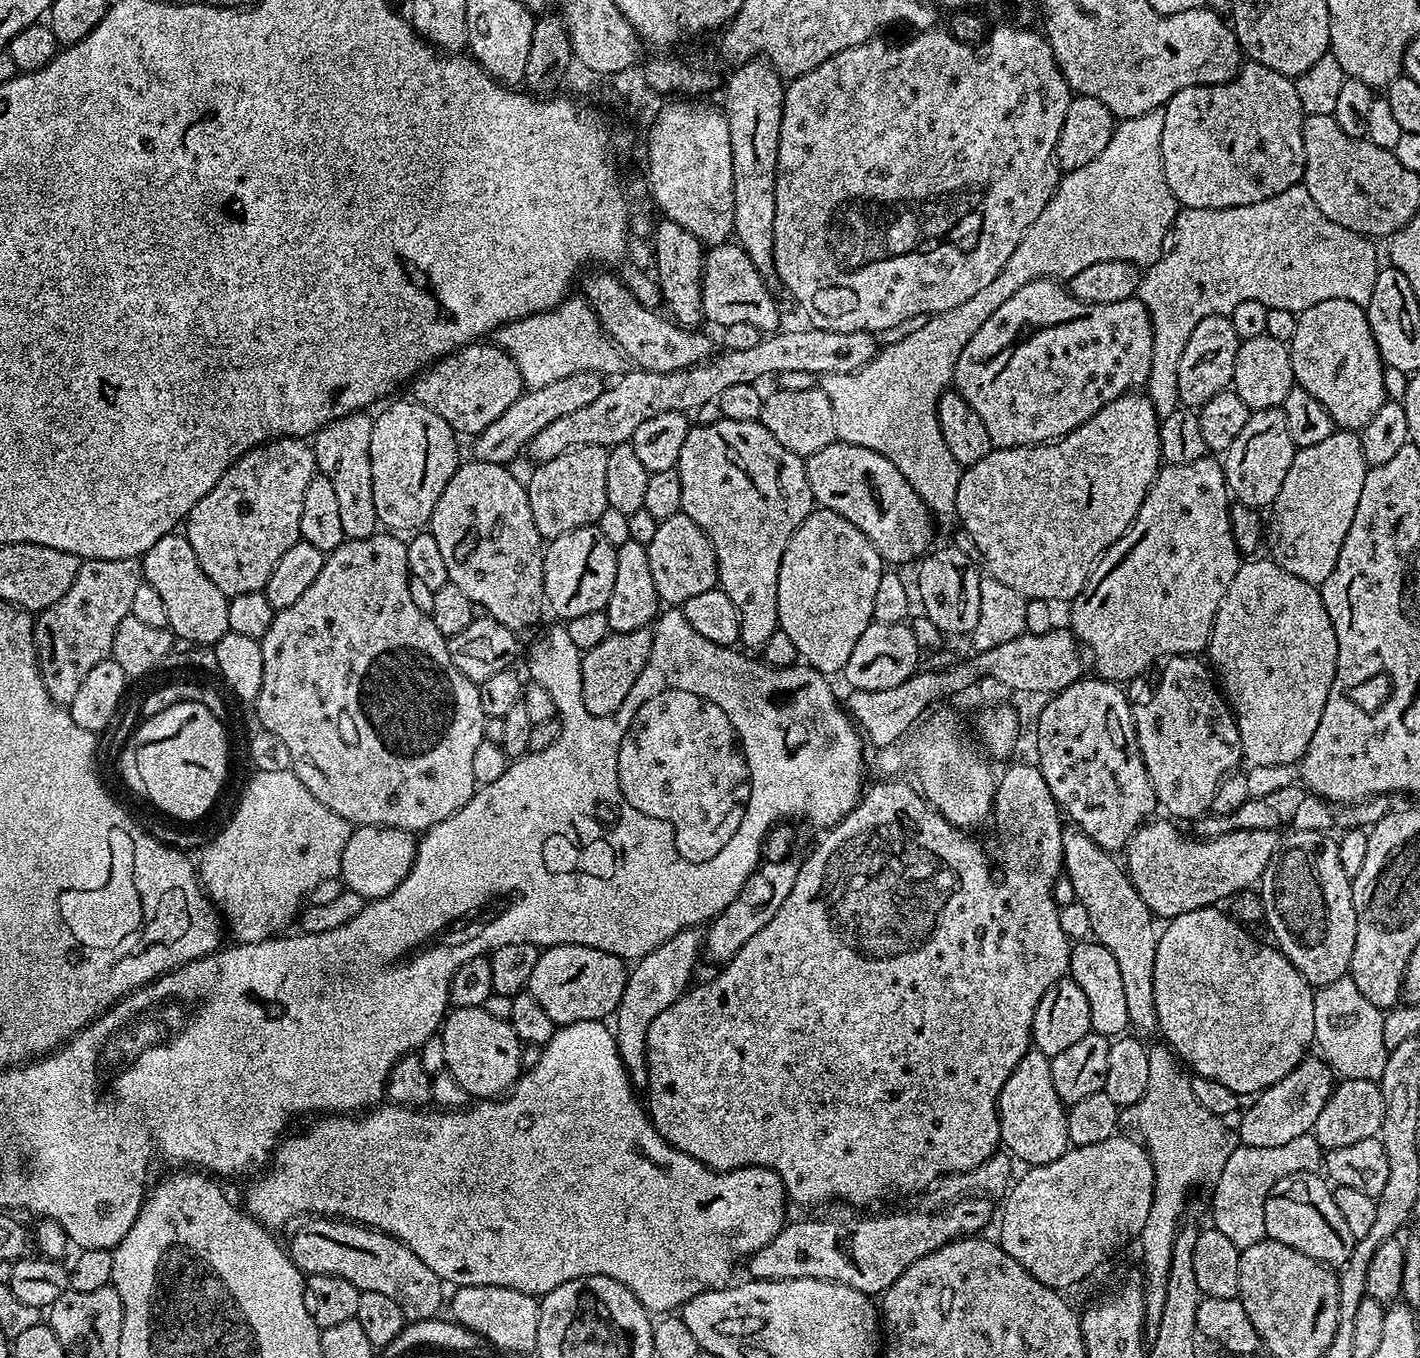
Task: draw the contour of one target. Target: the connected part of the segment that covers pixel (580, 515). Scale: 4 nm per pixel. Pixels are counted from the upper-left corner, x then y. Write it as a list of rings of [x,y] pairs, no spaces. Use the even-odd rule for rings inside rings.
[[[581,444],[554,458],[537,463],[532,477],[527,477],[530,514],[534,514],[534,526],[538,526],[541,541],[547,542],[570,530],[587,528],[599,521],[608,509],[606,498],[606,458],[608,449],[593,444]]]

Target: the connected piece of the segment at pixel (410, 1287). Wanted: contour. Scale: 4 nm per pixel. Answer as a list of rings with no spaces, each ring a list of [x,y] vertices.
[[[308,1218],[304,1225],[286,1244],[289,1259],[293,1260],[301,1272],[308,1276],[330,1274],[346,1278],[350,1286],[359,1292],[377,1292],[386,1294],[398,1302],[405,1321],[431,1320],[437,1315],[440,1307],[446,1304],[446,1285],[444,1281],[403,1244],[385,1232],[366,1228],[363,1224],[354,1224],[339,1218]]]

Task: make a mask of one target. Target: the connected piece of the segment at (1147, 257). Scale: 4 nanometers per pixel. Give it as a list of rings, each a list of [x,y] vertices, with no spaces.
[[[1163,111],[1147,112],[1138,118],[1120,120],[1112,129],[1110,142],[1106,142],[1106,150],[1098,154],[1094,162],[1086,162],[1086,166],[1078,166],[1073,172],[1064,172],[1059,177],[1050,202],[1034,218],[1034,222],[1022,234],[1022,242],[1006,258],[1006,266],[978,294],[966,298],[962,306],[954,306],[954,310],[942,310],[917,323],[913,332],[908,332],[897,344],[888,344],[877,351],[876,356],[866,366],[850,374],[830,374],[823,377],[822,387],[826,398],[830,398],[830,407],[834,410],[834,426],[836,435],[845,444],[866,446],[866,450],[874,450],[882,454],[894,466],[898,466],[898,474],[910,482],[914,494],[928,507],[933,521],[944,532],[957,527],[956,499],[958,498],[958,482],[962,465],[950,454],[946,446],[946,438],[942,438],[940,423],[936,417],[936,405],[942,393],[952,384],[954,366],[958,362],[958,354],[978,334],[982,322],[1003,306],[1009,298],[1022,286],[1035,280],[1055,280],[1067,282],[1074,278],[1086,266],[1094,266],[1094,262],[1130,262],[1137,266],[1147,266],[1159,260],[1166,248],[1166,241],[1176,223],[1178,205],[1170,186],[1166,182],[1166,174],[1162,166],[1162,122]]]

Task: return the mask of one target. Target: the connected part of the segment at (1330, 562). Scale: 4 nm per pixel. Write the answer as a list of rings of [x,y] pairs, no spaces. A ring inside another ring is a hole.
[[[1333,430],[1330,438],[1317,442],[1315,446],[1297,448],[1294,462],[1290,462],[1290,471],[1282,482],[1282,490],[1278,490],[1278,498],[1274,498],[1272,503],[1272,521],[1266,524],[1266,548],[1268,544],[1272,551],[1269,552],[1270,558],[1279,568],[1286,570],[1286,574],[1294,574],[1294,578],[1302,578],[1302,582],[1317,586],[1330,578],[1330,570],[1334,570],[1334,562],[1338,562],[1342,542],[1346,542],[1350,522],[1354,522],[1358,498],[1362,495],[1362,482],[1369,467],[1362,454],[1359,435],[1352,430]]]

